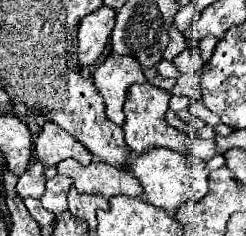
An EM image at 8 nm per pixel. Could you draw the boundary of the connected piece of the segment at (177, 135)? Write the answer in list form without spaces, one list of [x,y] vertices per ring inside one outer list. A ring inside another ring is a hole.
[[[143,83],[143,85],[133,85],[129,89],[129,95],[127,95],[127,103],[125,103],[125,125],[123,125],[123,131],[125,131],[125,143],[129,145],[131,151],[135,153],[145,153],[149,151],[151,147],[165,147],[165,149],[171,149],[171,151],[177,151],[185,157],[193,157],[191,155],[191,135],[183,133],[183,131],[177,131],[175,127],[171,127],[167,121],[165,121],[165,113],[167,113],[167,103],[171,99],[171,93],[169,91],[163,91],[163,89],[155,89],[151,87],[149,83]]]

